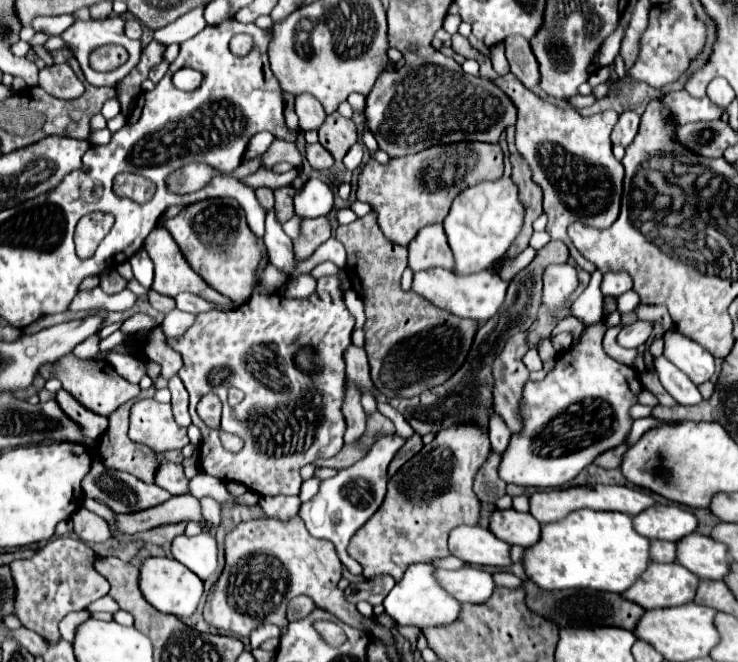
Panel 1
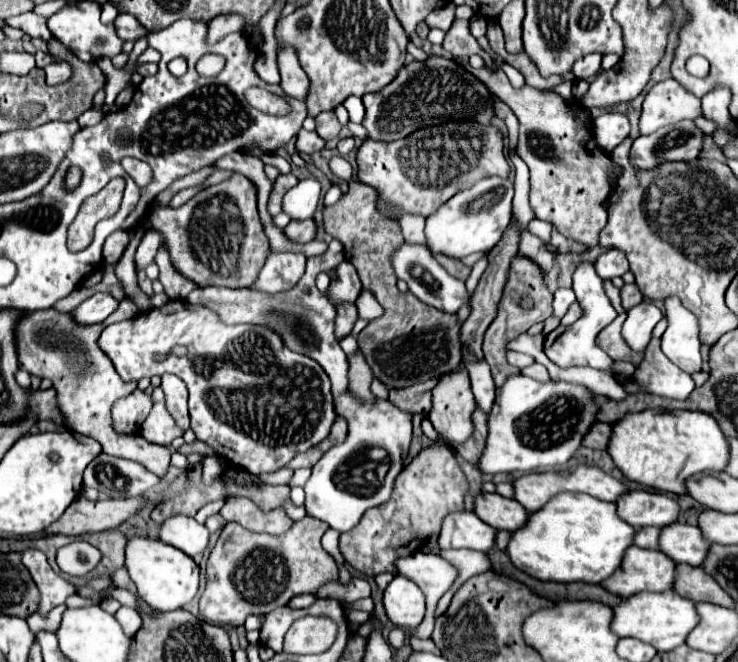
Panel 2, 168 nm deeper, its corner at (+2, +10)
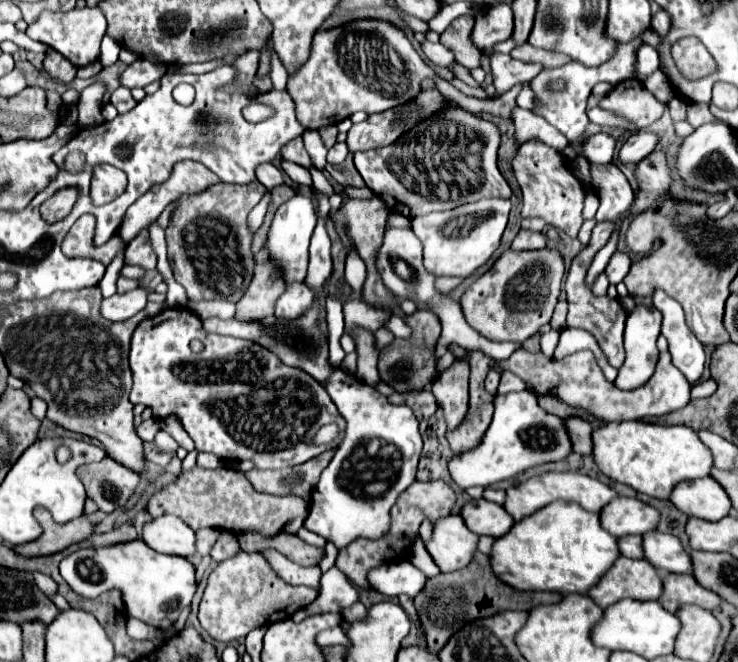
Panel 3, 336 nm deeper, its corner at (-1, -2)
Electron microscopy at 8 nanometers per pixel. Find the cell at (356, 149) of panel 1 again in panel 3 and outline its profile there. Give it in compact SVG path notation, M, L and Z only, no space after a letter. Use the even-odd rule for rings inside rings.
M337 142L337 144L329 150L329 154L327 154L327 162L329 162L329 164L341 164L347 154L349 154L347 144L345 144L345 142Z

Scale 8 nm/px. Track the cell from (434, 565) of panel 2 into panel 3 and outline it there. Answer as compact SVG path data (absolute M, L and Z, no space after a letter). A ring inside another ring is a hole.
M387 562L369 570L369 588L395 598L401 594L415 596L427 582L427 576L417 570L411 562Z

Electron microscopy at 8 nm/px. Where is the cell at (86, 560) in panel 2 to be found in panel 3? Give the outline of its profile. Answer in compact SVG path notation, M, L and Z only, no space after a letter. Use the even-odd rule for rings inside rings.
M141 538L105 548L81 548L63 558L59 568L63 580L79 596L97 598L107 590L119 590L127 614L155 628L169 628L179 618L181 610L191 604L197 588L195 566L187 558L159 554Z

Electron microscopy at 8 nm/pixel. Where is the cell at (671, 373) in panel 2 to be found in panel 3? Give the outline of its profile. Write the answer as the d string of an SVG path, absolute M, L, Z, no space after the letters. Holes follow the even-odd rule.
M517 348L507 360L497 362L497 368L509 370L509 372L521 376L521 380L525 380L525 384L527 384L527 392L533 392L535 396L553 394L559 400L565 400L565 404L569 404L573 408L581 408L601 422L641 420L645 416L669 414L673 410L687 406L689 390L691 390L691 384L673 366L667 348L659 354L655 374L643 386L639 386L635 390L627 390L627 392L619 390L613 382L609 382L603 376L597 360L593 360L593 354L589 350L575 352L573 356L567 356L565 360L553 360L553 358L543 356L543 352L533 354L525 348Z

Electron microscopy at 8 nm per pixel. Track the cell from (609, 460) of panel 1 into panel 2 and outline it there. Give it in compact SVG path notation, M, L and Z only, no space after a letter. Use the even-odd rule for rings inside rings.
M596 422L594 428L590 428L590 432L586 434L584 446L594 448L594 450L606 450L610 436L612 436L612 426L606 422Z

